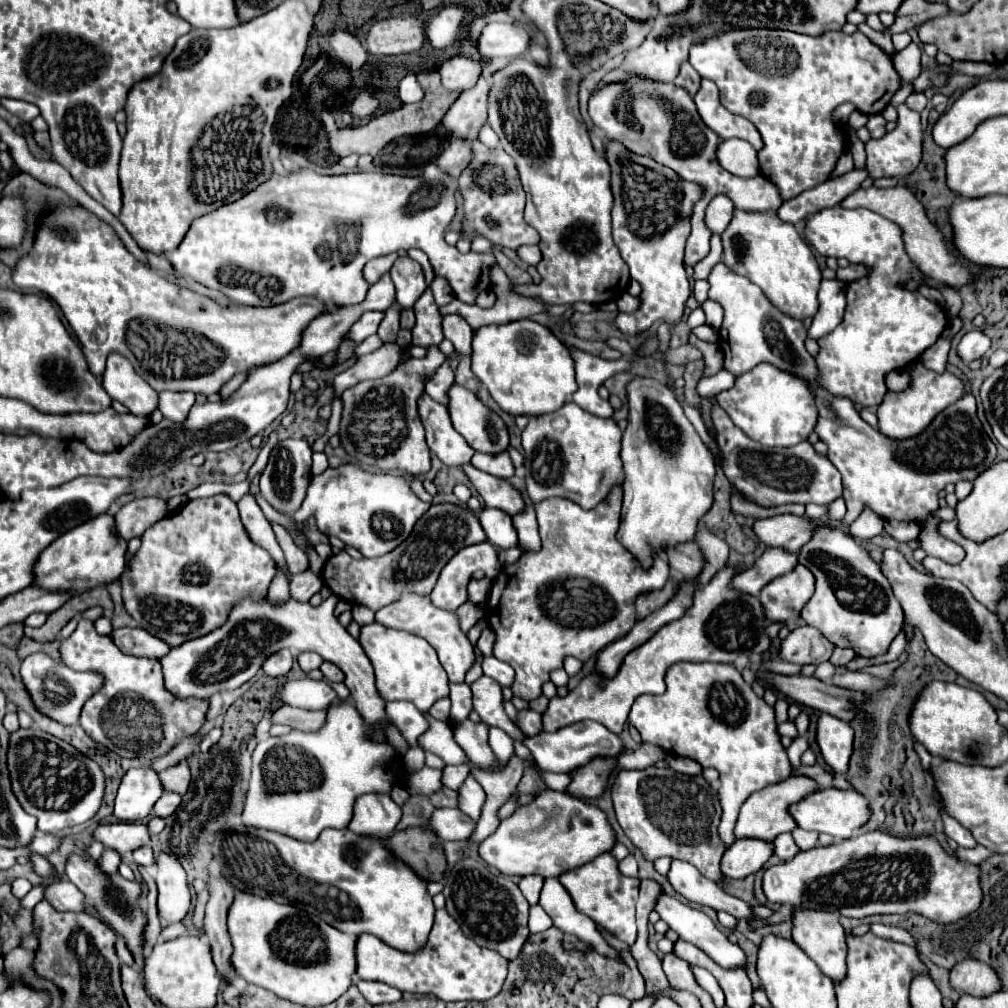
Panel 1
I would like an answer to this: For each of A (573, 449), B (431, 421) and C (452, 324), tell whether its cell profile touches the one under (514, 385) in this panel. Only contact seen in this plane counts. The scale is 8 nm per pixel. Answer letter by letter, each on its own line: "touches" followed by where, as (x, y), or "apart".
A: touches (550, 412)
B: apart
C: touches (471, 345)

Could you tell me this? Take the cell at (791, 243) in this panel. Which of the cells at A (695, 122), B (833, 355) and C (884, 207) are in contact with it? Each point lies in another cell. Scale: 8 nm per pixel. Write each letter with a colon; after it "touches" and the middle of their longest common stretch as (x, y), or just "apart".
A: touches (755, 210)
B: touches (806, 240)
C: apart

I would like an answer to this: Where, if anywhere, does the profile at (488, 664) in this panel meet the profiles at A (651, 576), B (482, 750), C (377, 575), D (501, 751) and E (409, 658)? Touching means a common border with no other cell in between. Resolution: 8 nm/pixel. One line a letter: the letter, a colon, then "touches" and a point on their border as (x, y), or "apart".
A: touches (507, 664)
B: apart
C: apart
D: apart
E: apart

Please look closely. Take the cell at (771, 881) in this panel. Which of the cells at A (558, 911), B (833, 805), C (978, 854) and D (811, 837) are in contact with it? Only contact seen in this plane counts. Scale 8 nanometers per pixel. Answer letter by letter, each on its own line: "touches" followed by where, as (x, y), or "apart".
A: apart
B: touches (849, 837)
C: touches (966, 860)
D: touches (809, 848)

